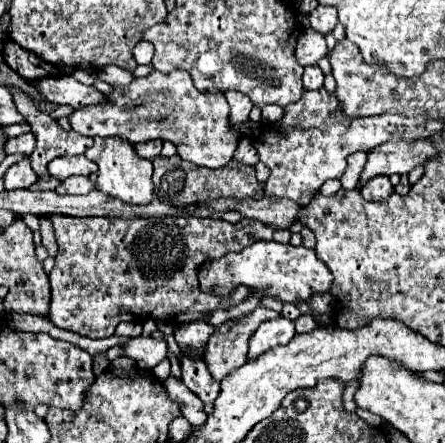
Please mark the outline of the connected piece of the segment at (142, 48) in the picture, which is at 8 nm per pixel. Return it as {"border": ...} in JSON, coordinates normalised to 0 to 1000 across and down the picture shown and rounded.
{"border":[[[315,93],[306,106],[301,106],[301,133],[310,147],[319,142],[333,142],[346,124],[346,102],[342,97],[328,97],[328,93]]]}

